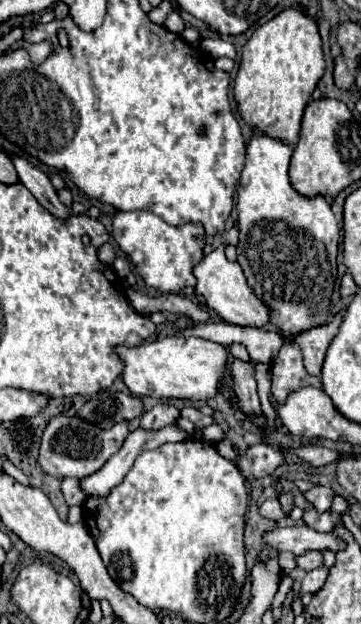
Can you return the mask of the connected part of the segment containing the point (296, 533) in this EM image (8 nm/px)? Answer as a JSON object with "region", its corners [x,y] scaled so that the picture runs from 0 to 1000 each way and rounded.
{"region":[[[812,843],[812,846],[762,846],[745,853],[729,853],[729,865],[740,875],[773,885],[806,885],[806,888],[839,888],[850,881],[895,881],[911,878],[922,885],[950,878],[950,869],[922,859],[917,853],[889,856],[850,843]]]}

